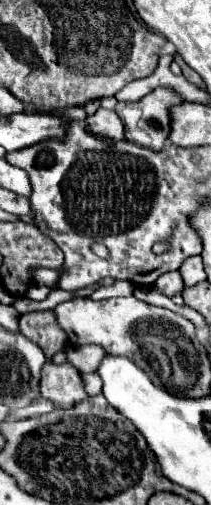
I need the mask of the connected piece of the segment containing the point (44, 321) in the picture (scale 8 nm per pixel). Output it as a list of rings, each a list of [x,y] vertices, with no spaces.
[[[37,310],[19,316],[19,332],[37,342],[45,350],[49,360],[67,344],[67,334],[61,332],[61,326],[57,326],[53,310]]]

